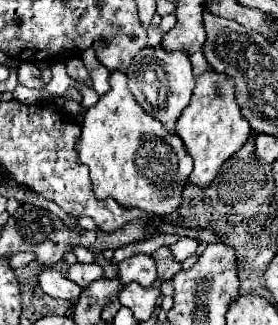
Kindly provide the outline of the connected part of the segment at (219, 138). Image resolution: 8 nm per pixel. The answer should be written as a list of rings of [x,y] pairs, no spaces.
[[[215,71],[201,73],[197,77],[197,85],[191,95],[191,103],[177,121],[177,135],[183,139],[187,153],[195,161],[189,183],[207,187],[215,179],[221,165],[235,151],[239,151],[243,147],[251,129],[247,125],[247,119],[239,111],[241,109],[239,109],[239,103],[235,101],[235,85],[231,85],[231,77],[227,77],[223,73],[215,73]]]

